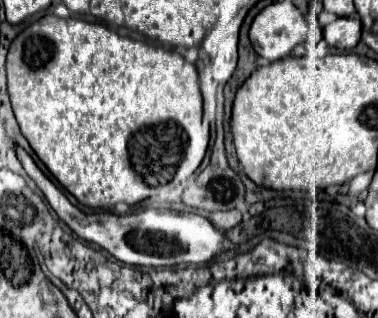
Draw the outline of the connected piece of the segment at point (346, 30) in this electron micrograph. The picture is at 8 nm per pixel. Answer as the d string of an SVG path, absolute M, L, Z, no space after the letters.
M358 16L338 18L324 28L324 40L338 50L350 50L360 42L362 22Z

